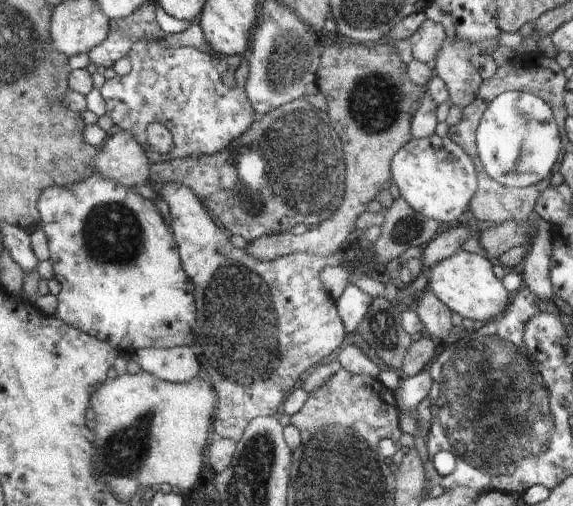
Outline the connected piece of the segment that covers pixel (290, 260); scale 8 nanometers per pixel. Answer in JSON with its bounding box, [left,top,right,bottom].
[158,183,350,442]

